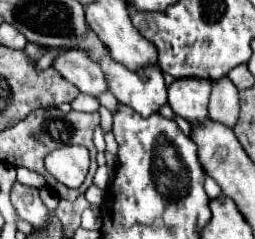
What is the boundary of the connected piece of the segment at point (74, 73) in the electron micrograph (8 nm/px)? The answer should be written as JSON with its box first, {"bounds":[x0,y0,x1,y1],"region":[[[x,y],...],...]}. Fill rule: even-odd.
{"bounds":[53,50,107,98],"region":[[[71,50],[59,56],[53,64],[71,84],[75,84],[83,94],[99,98],[107,92],[107,78],[101,66],[85,50]]]}

